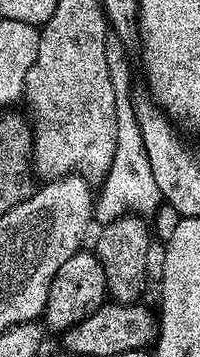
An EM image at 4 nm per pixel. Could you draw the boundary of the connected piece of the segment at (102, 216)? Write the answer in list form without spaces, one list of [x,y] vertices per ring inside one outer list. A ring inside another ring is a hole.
[[[114,32],[109,33],[106,40],[106,68],[110,68],[110,82],[114,84],[114,112],[118,124],[118,140],[114,148],[114,160],[110,164],[110,172],[104,177],[94,202],[94,218],[100,224],[118,220],[124,214],[152,216],[162,203],[158,183],[154,181],[154,172],[150,169],[150,156],[146,154],[146,140],[142,138],[142,128],[136,119],[137,99],[132,98],[132,68],[128,64],[128,50],[124,46],[127,46],[125,39]]]

